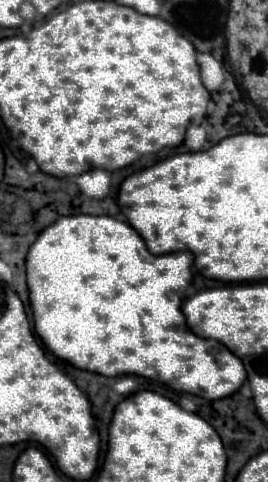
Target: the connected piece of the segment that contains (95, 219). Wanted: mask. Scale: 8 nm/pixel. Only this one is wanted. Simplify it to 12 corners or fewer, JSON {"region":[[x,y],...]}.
{"region":[[63,216],[25,260],[35,332],[207,400],[247,378],[185,326],[191,252]]}

